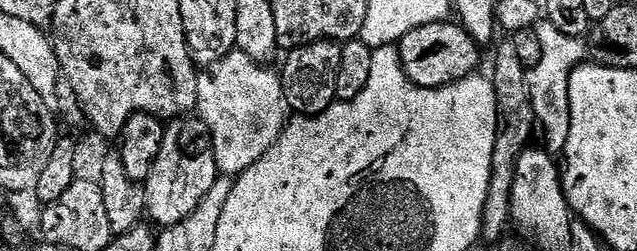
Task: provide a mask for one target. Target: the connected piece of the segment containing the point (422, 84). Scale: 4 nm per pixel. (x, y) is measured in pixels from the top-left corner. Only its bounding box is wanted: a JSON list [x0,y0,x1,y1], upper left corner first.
[396,19,480,89]

